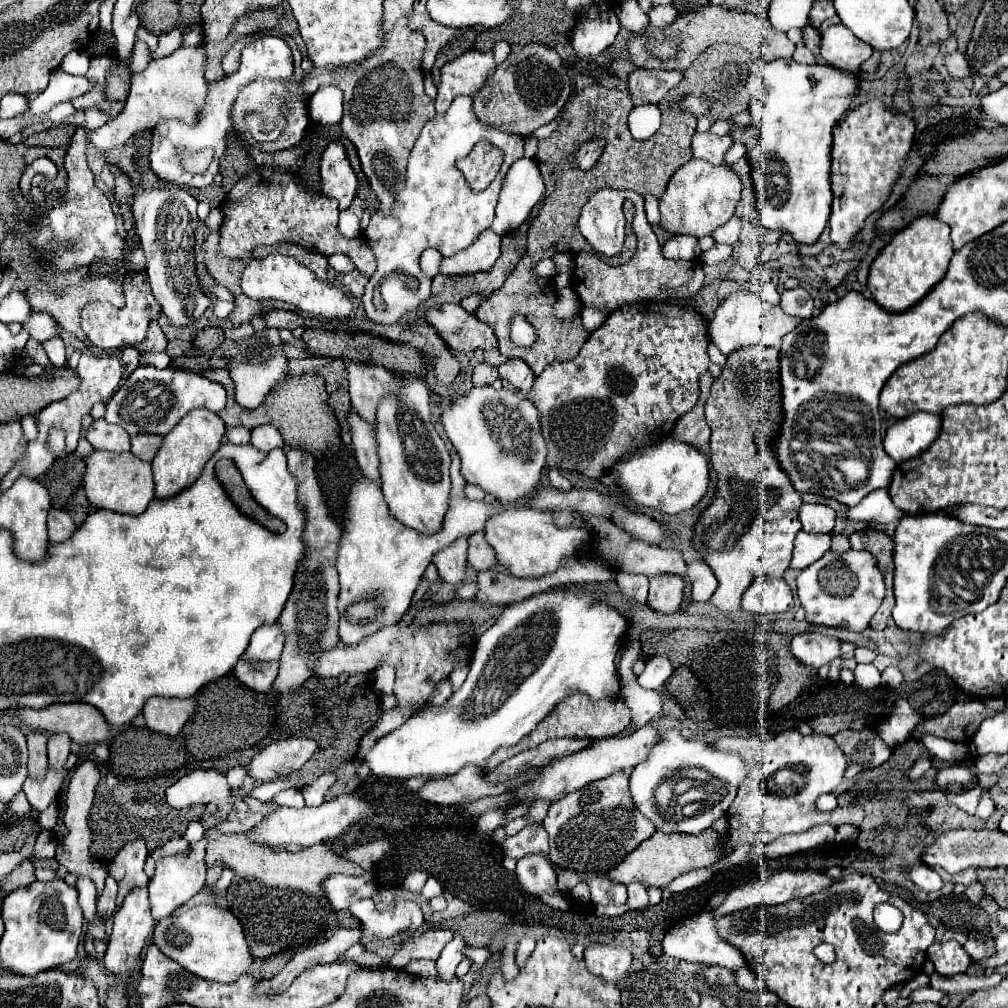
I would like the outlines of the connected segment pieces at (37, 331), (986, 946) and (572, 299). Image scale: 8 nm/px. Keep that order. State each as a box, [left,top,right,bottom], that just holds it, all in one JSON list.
[[23,312,61,342],[967,940,995,962],[555,288,581,318]]

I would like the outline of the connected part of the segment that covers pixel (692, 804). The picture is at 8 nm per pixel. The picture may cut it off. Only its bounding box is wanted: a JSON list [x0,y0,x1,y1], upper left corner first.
[629,728,747,834]

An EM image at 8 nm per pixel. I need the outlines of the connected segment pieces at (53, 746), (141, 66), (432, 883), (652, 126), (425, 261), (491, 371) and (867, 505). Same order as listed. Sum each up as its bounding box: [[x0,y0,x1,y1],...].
[[47,734,71,770],[129,40,149,72],[422,877,443,899],[627,104,661,140],[421,250,441,278],[473,364,499,386],[847,490,903,524]]

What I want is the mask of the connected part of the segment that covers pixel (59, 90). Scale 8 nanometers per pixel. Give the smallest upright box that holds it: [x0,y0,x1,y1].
[31,68,93,114]

